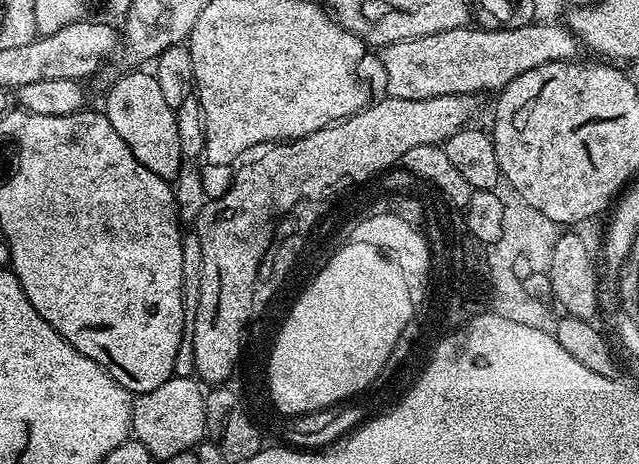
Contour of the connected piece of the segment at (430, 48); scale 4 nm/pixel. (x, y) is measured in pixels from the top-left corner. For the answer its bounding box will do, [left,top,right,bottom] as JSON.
[383,22,578,100]

